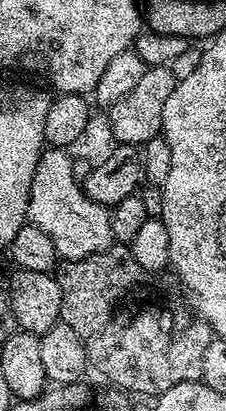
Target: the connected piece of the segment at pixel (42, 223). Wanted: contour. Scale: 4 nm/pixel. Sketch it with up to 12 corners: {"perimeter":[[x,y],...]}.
{"perimeter":[[61,147],[41,154],[28,224],[61,261],[113,248],[110,210]]}

